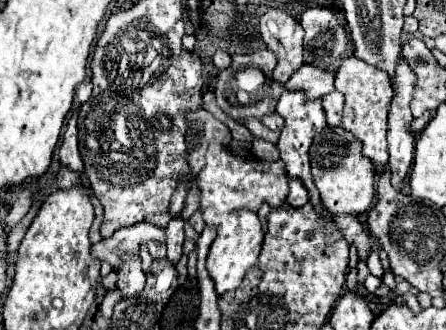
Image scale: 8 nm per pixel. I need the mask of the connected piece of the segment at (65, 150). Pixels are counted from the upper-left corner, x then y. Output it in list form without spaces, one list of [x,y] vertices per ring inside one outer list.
[[[78,111],[72,113],[68,125],[66,125],[66,133],[64,133],[64,141],[60,145],[60,163],[70,167],[72,171],[82,171],[82,159],[78,153],[78,127],[76,127],[76,119],[78,119]]]

